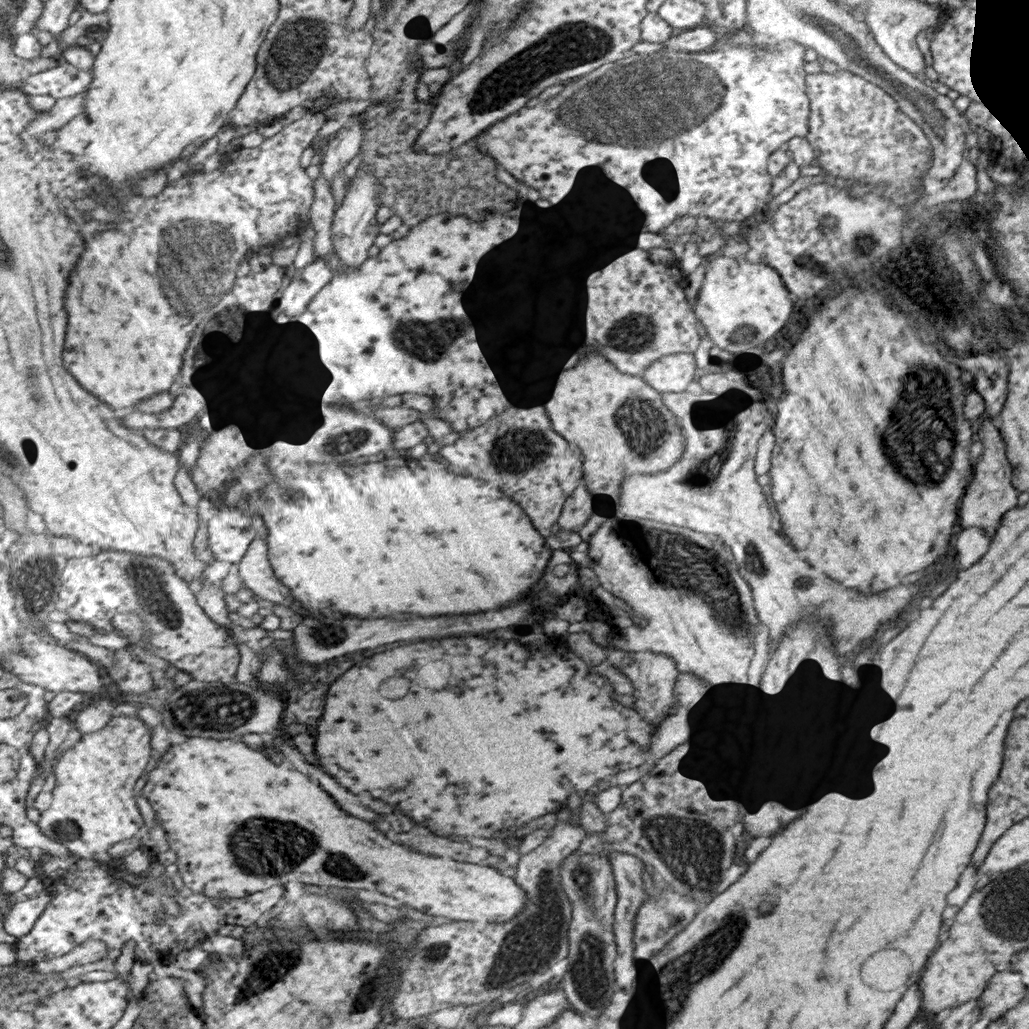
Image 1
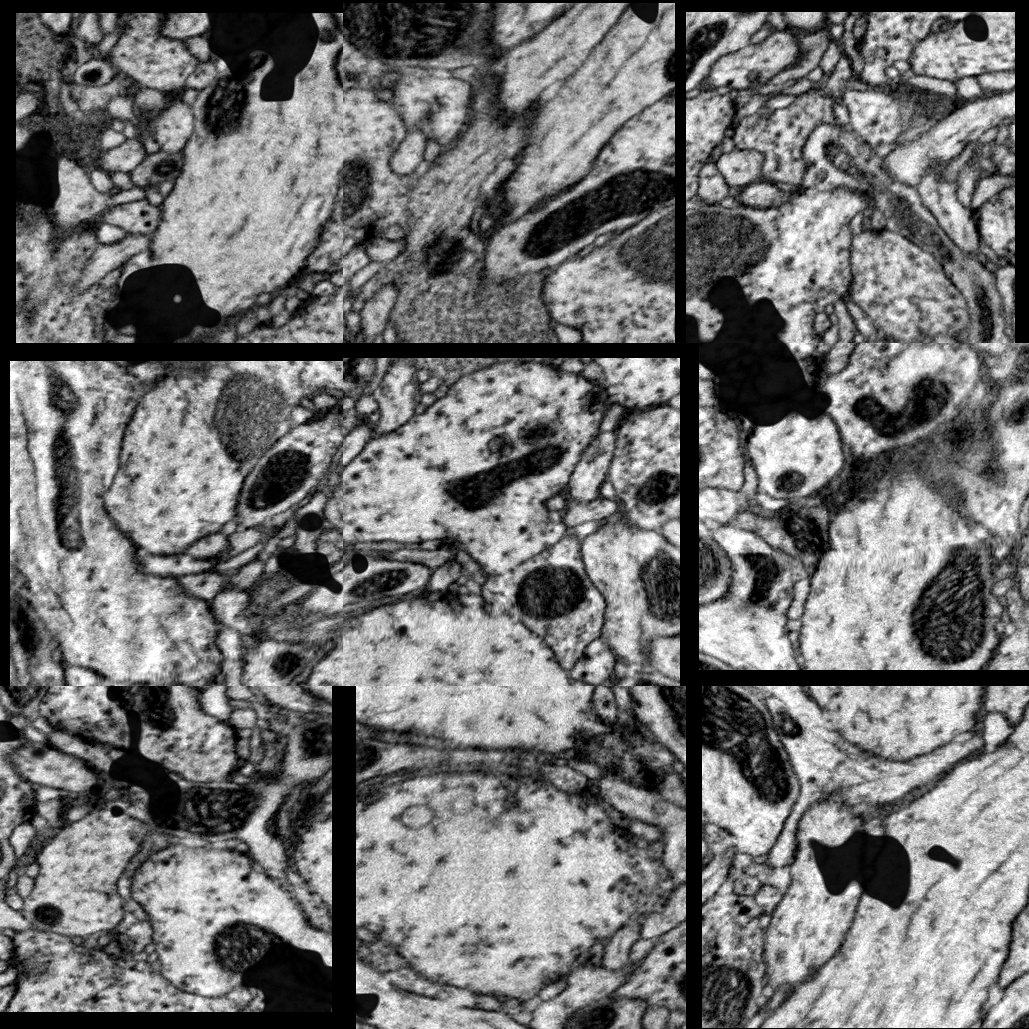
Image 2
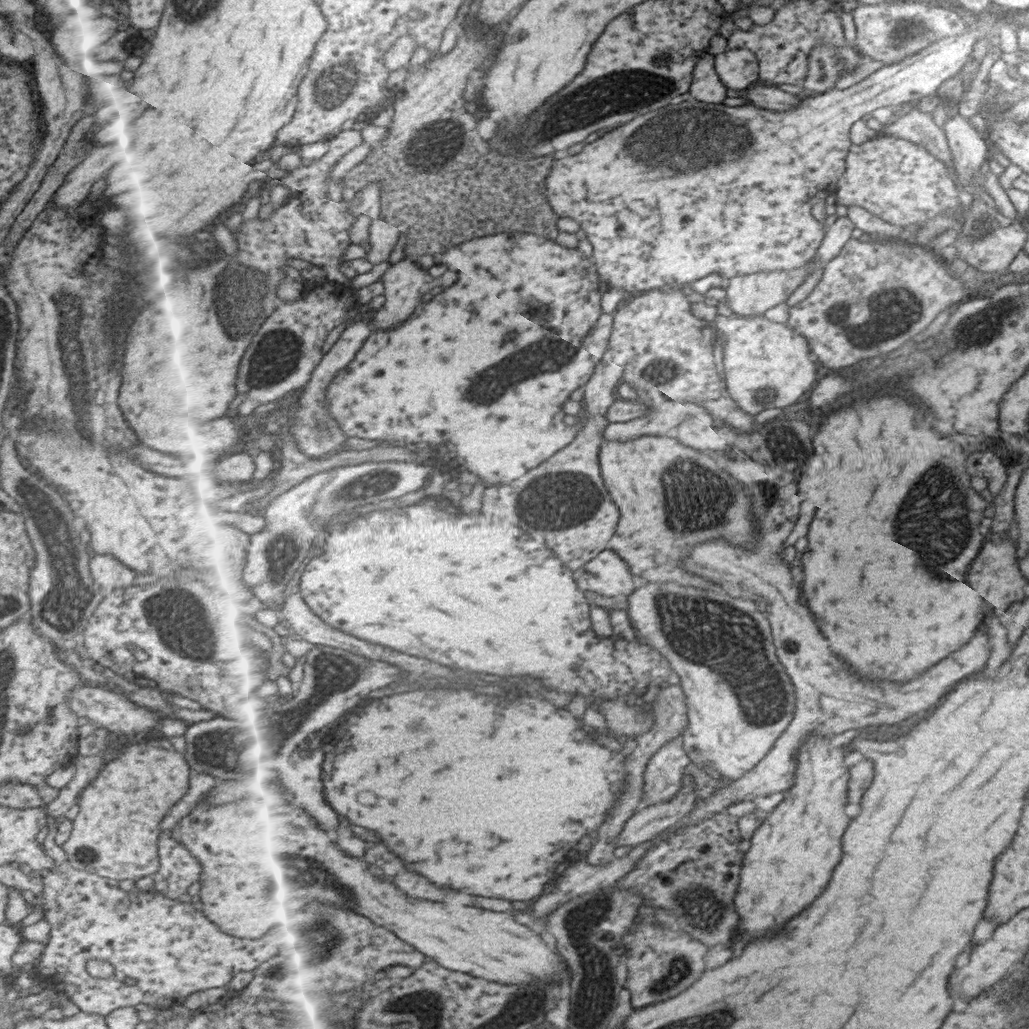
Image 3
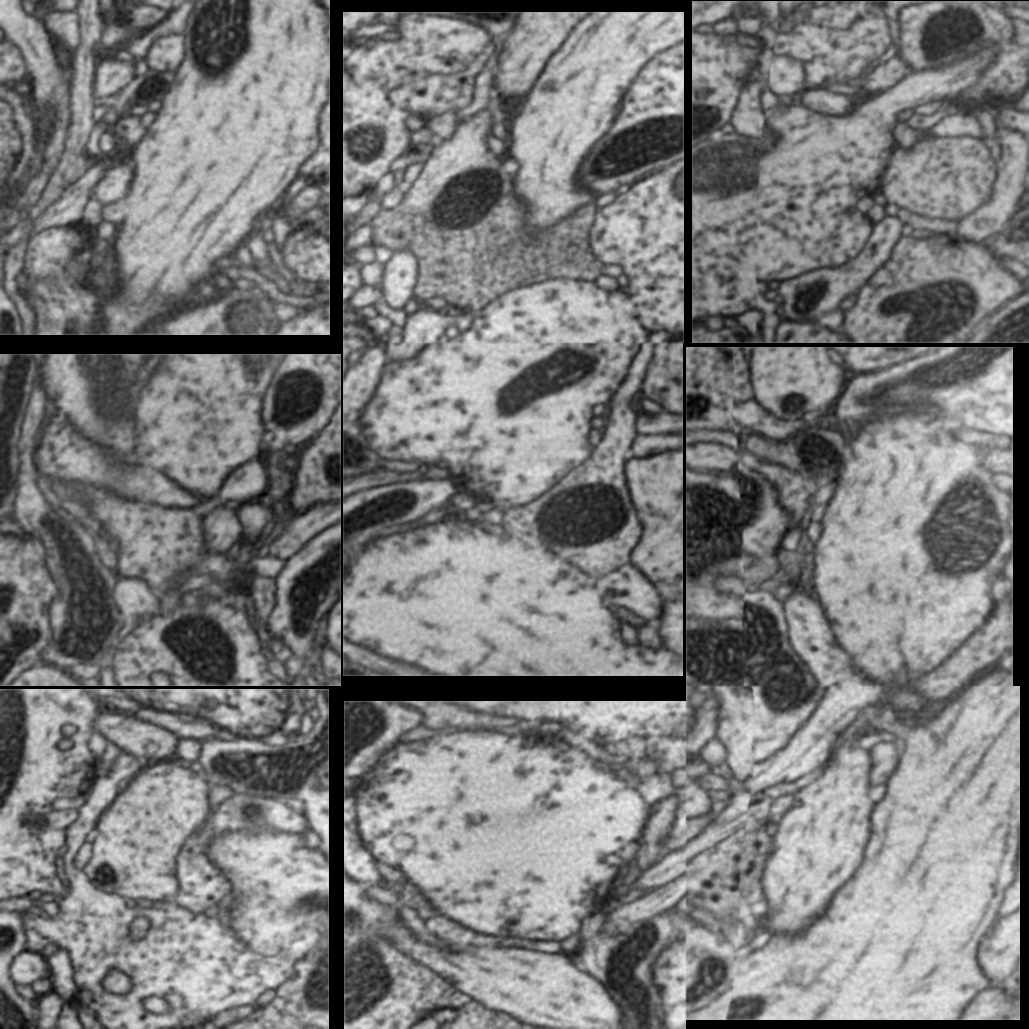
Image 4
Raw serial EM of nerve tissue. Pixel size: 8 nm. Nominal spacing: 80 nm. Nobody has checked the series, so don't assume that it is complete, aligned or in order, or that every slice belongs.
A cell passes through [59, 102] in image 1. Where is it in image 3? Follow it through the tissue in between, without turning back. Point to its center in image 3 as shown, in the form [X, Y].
[77, 186]

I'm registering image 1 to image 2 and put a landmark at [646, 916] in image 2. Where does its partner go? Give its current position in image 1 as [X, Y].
[615, 765]

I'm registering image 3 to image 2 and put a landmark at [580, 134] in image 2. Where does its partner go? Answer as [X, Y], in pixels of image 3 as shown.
[567, 30]

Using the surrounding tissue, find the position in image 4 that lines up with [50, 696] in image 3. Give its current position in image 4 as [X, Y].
[64, 720]

